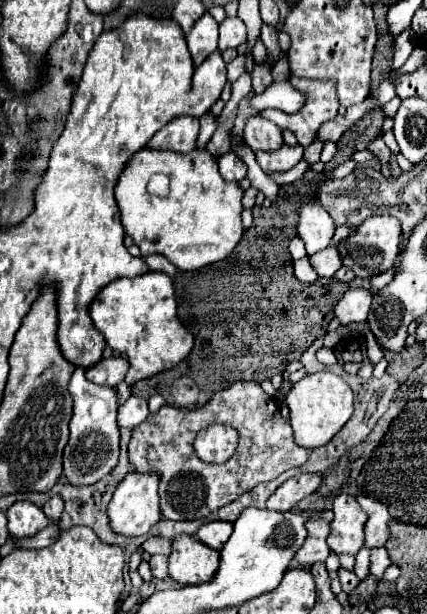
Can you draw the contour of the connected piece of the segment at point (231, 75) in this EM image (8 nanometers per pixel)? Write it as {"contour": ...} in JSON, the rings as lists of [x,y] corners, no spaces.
{"contour":[[[239,53],[229,65],[227,65],[227,79],[233,83],[245,73],[245,63],[247,63],[247,53]]]}

